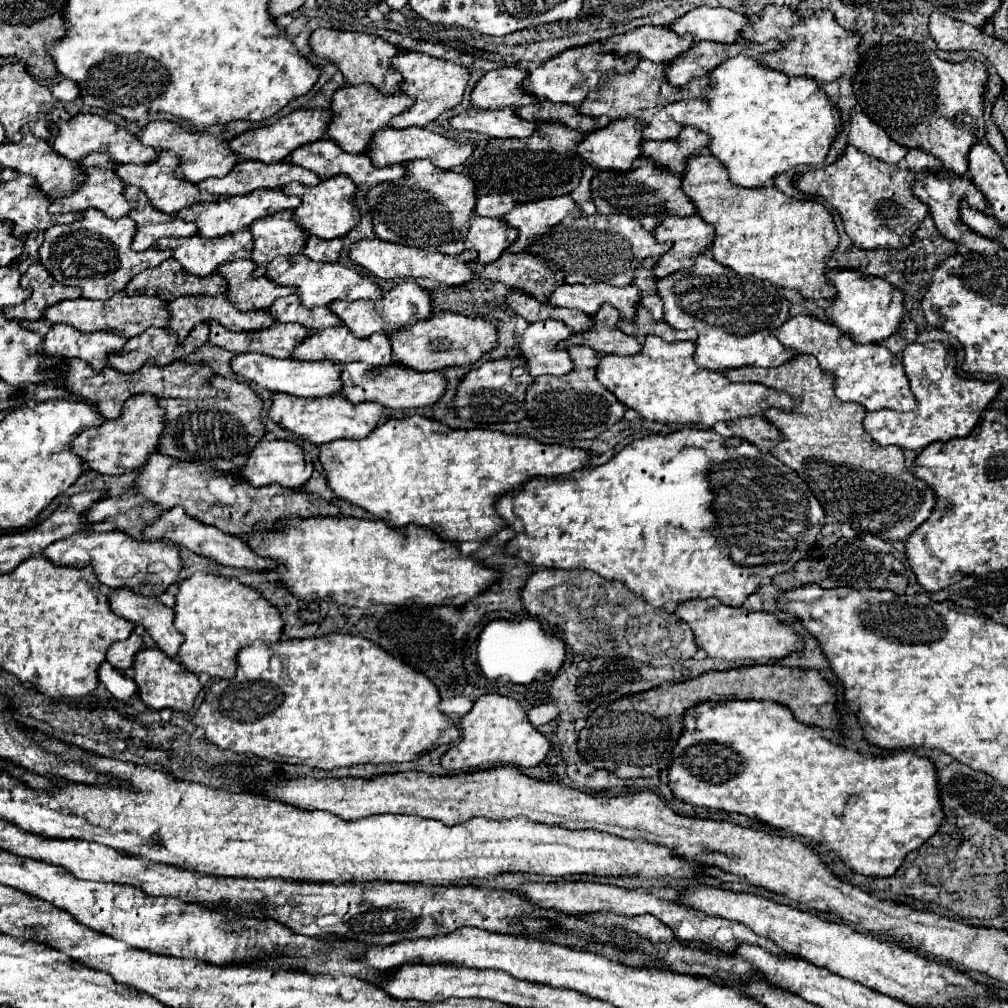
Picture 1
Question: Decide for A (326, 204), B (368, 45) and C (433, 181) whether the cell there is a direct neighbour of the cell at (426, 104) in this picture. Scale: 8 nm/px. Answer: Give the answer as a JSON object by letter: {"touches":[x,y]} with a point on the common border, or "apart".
{"A":"apart","B":{"touches":[397,70]},"C":"apart"}

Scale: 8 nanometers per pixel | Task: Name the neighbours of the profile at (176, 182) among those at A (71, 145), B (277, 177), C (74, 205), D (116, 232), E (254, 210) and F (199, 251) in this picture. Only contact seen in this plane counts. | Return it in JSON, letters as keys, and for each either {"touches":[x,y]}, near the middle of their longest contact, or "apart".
{"A":{"touches":[140,163]},"B":{"touches":[208,192]},"C":{"touches":[119,176]},"D":"apart","E":{"touches":[198,203]},"F":"apart"}

